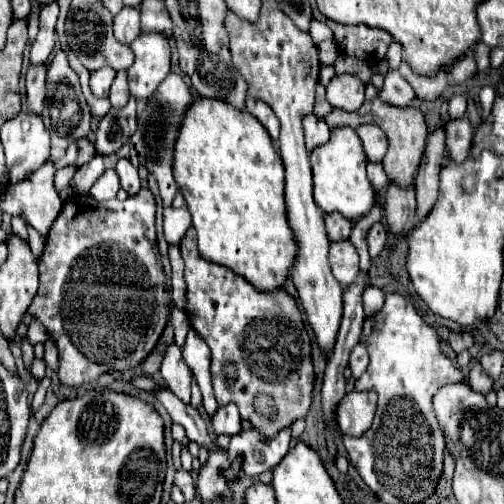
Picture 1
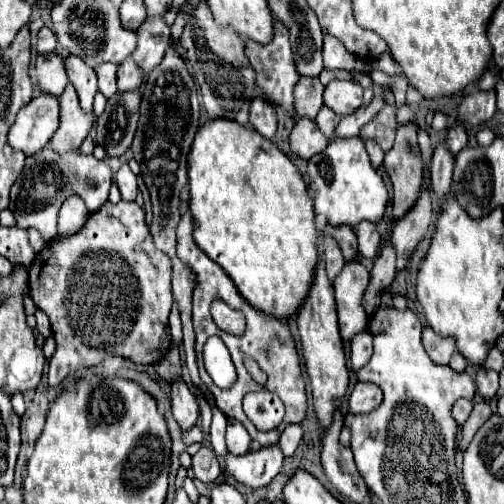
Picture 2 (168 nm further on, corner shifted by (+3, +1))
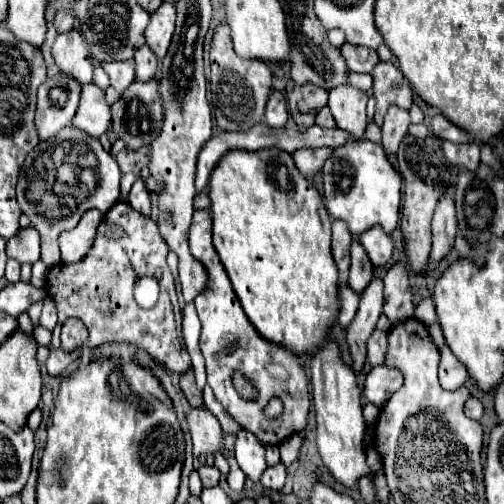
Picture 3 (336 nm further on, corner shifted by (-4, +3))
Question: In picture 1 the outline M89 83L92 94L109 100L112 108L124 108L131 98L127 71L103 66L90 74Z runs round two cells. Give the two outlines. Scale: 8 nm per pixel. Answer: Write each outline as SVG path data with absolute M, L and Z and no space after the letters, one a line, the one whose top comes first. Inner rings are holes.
M103 66L90 74L89 86L92 94L97 98L105 98L109 96L109 88L111 88L116 77L117 70Z
M117 71L113 84L109 88L107 100L109 100L112 108L124 108L130 98L127 71Z

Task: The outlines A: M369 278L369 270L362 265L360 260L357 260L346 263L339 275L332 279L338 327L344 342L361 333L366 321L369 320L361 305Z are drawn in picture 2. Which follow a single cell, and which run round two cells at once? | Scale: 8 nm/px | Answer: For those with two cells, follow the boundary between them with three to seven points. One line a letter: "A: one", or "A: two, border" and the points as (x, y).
A: one

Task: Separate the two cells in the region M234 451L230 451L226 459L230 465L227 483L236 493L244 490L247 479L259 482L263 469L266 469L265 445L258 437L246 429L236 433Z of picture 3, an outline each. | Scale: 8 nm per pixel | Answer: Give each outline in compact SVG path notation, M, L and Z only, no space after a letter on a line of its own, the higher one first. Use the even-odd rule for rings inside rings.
M240 429L235 437L234 452L237 465L246 473L250 481L259 482L263 469L267 466L264 456L265 445L246 429Z
M230 451L226 459L228 459L228 464L230 465L230 473L228 473L227 483L230 485L230 489L233 489L236 493L241 493L241 491L244 490L244 483L246 483L248 476L242 469L240 469L240 466L237 465L234 451Z

